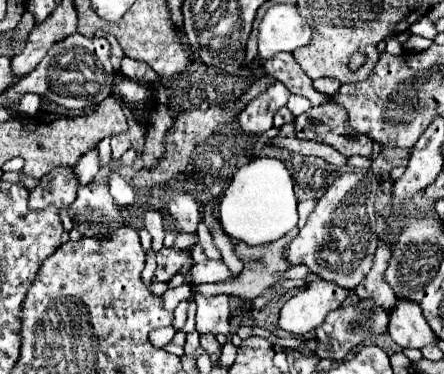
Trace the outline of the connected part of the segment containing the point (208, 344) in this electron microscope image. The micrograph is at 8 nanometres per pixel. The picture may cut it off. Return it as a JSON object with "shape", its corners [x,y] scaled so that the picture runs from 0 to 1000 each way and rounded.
{"shape":[[[450,901],[450,922],[477,955],[495,955],[500,944],[500,922],[486,912],[486,901]]]}

